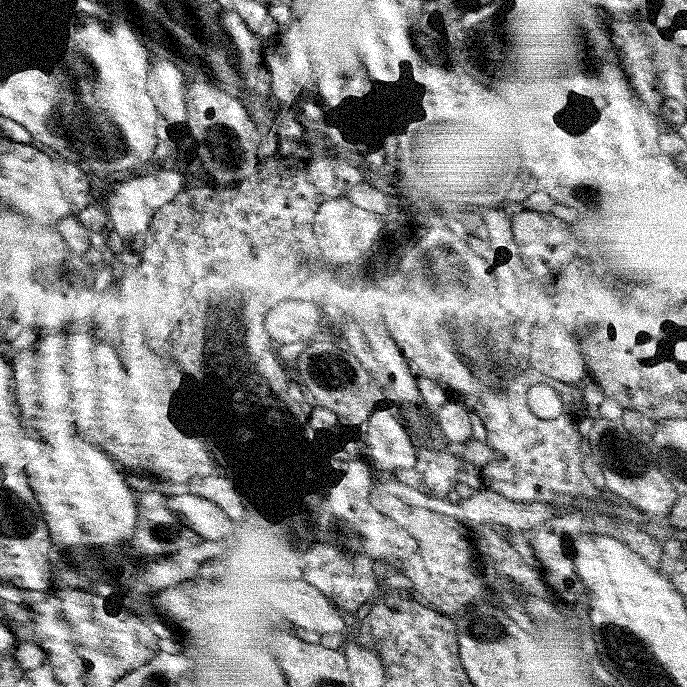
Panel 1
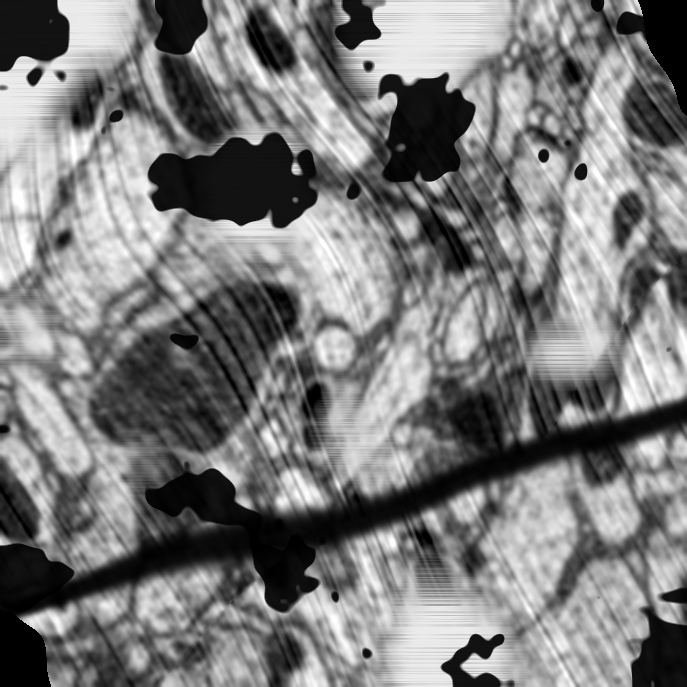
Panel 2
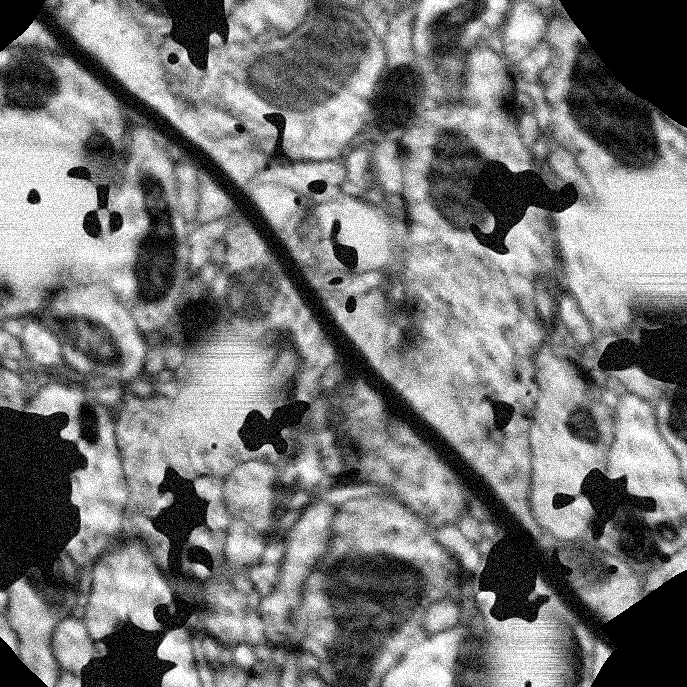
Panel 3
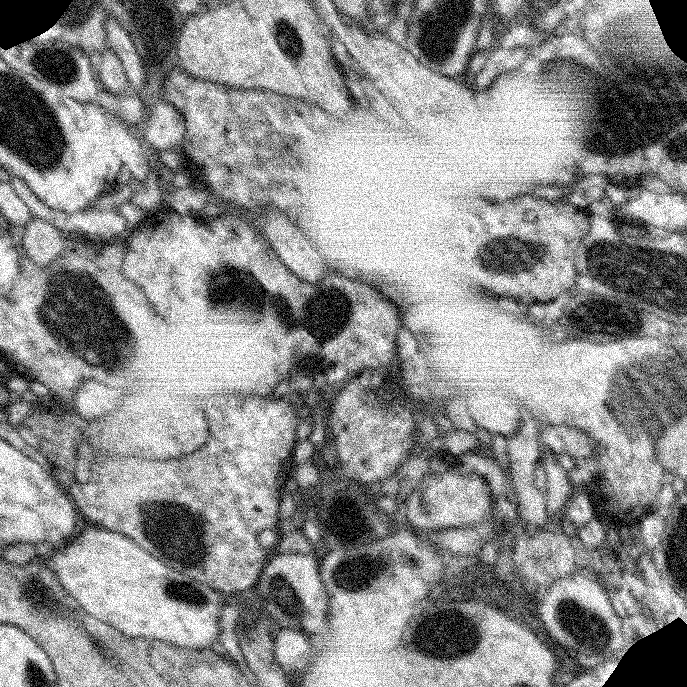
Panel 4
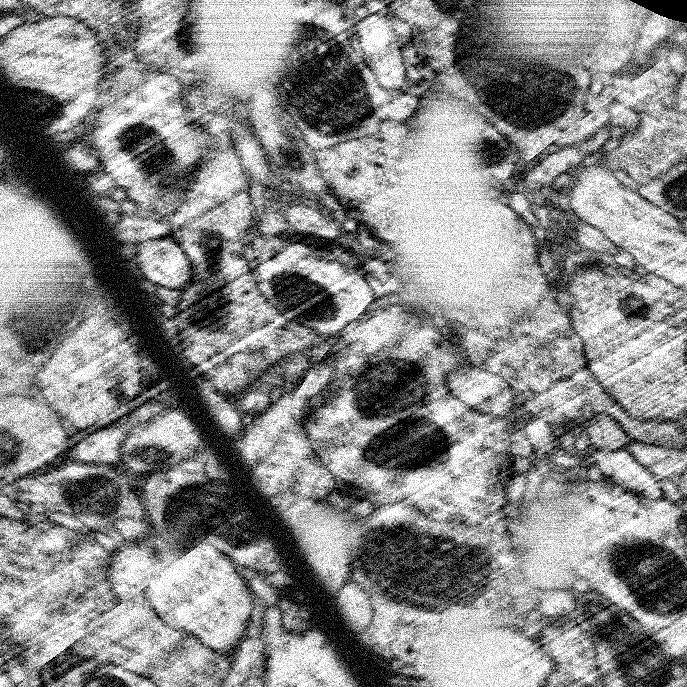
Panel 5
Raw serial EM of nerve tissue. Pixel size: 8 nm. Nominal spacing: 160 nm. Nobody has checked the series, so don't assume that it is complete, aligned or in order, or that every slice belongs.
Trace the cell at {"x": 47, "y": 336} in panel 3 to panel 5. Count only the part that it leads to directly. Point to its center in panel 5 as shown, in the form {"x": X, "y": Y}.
{"x": 101, "y": 445}

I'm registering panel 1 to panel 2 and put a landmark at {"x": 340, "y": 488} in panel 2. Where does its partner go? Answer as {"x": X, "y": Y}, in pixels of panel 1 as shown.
{"x": 406, "y": 387}

